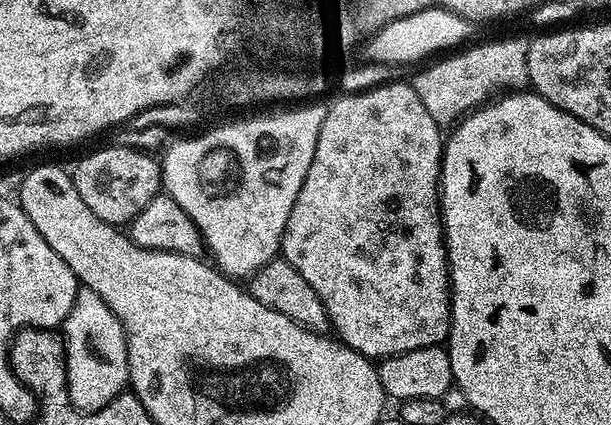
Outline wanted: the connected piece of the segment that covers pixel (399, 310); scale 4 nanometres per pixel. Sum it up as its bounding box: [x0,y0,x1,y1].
[280,82,449,361]

